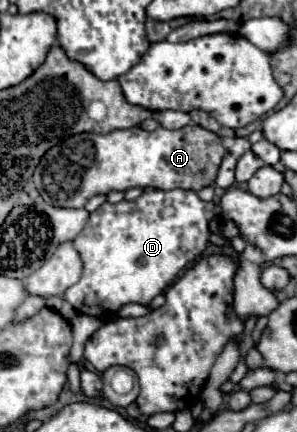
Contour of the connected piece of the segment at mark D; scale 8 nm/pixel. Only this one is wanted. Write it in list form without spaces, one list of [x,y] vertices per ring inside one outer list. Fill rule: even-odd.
[[[152,189],[152,191],[144,191],[136,201],[120,201],[116,205],[104,203],[94,213],[90,213],[86,227],[72,241],[72,245],[80,253],[84,269],[80,281],[64,293],[64,299],[78,313],[94,315],[94,317],[114,315],[120,307],[128,303],[148,305],[158,293],[162,293],[174,281],[174,277],[188,263],[192,263],[198,255],[204,253],[212,235],[210,221],[216,215],[220,215],[220,211],[214,203],[202,201],[194,191],[186,191],[186,189],[172,189],[172,191]]]

